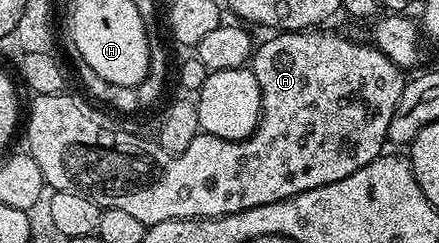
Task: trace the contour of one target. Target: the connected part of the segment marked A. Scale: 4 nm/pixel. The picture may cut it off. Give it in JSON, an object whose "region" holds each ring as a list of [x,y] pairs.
{"region":[[[328,29],[276,32],[255,47],[250,68],[262,92],[260,123],[250,137],[240,142],[201,132],[186,152],[174,155],[163,150],[159,141],[151,142],[112,126],[111,120],[103,118],[87,97],[65,92],[54,96],[37,94],[31,99],[27,153],[38,164],[41,179],[47,185],[49,182],[53,191],[73,190],[93,198],[101,207],[123,208],[142,220],[145,227],[175,218],[226,216],[346,180],[346,176],[358,172],[358,168],[366,168],[366,164],[385,153],[390,120],[400,103],[406,74],[383,50],[371,44],[363,46]]]}

